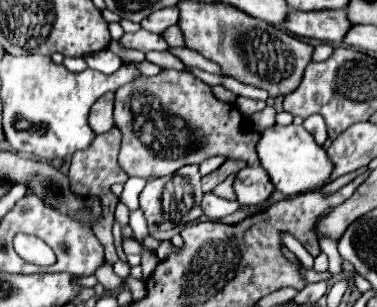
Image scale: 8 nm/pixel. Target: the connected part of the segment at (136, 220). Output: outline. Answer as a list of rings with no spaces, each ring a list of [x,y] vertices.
[[[140,208],[137,210],[131,210],[129,217],[129,223],[132,224],[132,230],[134,230],[134,240],[136,240],[136,242],[142,246],[142,252],[148,252],[148,254],[154,254],[154,256],[156,256],[156,252],[148,250],[148,248],[142,244],[144,236],[148,234],[147,221],[142,210]]]

